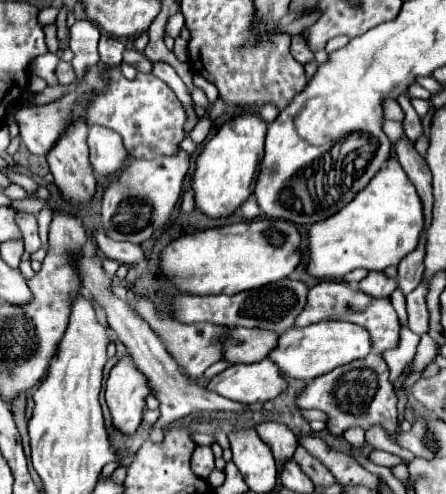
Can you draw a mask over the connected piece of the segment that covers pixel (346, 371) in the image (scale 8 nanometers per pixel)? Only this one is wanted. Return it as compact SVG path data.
M370 353L364 359L356 359L356 363L346 363L336 367L304 385L300 395L296 397L296 405L300 409L320 409L328 415L326 429L334 437L342 437L346 429L360 427L370 429L372 425L380 425L392 439L400 433L398 427L398 409L396 409L396 393L388 379L390 371L384 359L378 353Z

